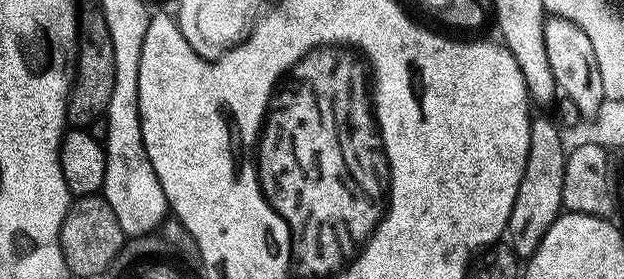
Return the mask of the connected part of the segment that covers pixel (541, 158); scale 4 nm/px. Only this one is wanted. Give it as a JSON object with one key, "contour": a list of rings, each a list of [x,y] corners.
{"contour":[[[535,115],[530,121],[530,134],[526,169],[504,235],[505,243],[520,258],[529,258],[538,249],[544,234],[563,211],[562,187],[567,154],[561,145],[560,128],[548,117]]]}

